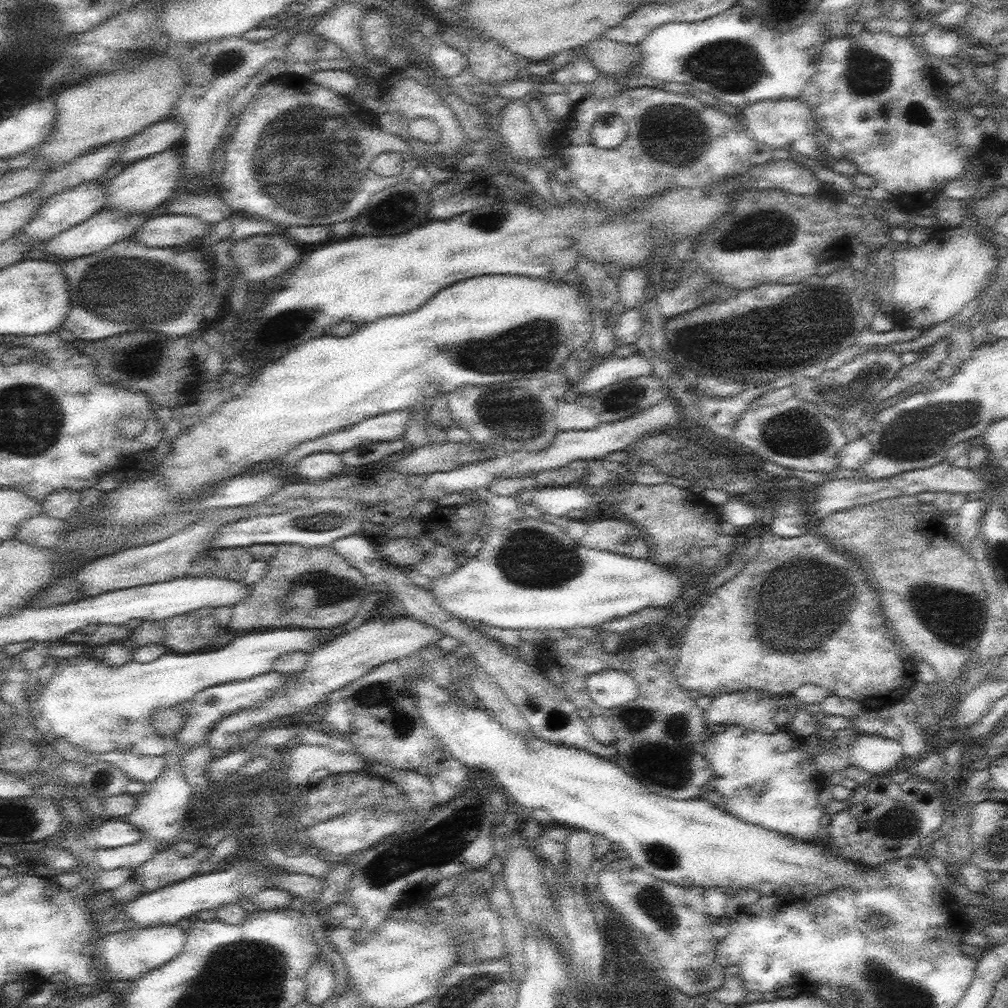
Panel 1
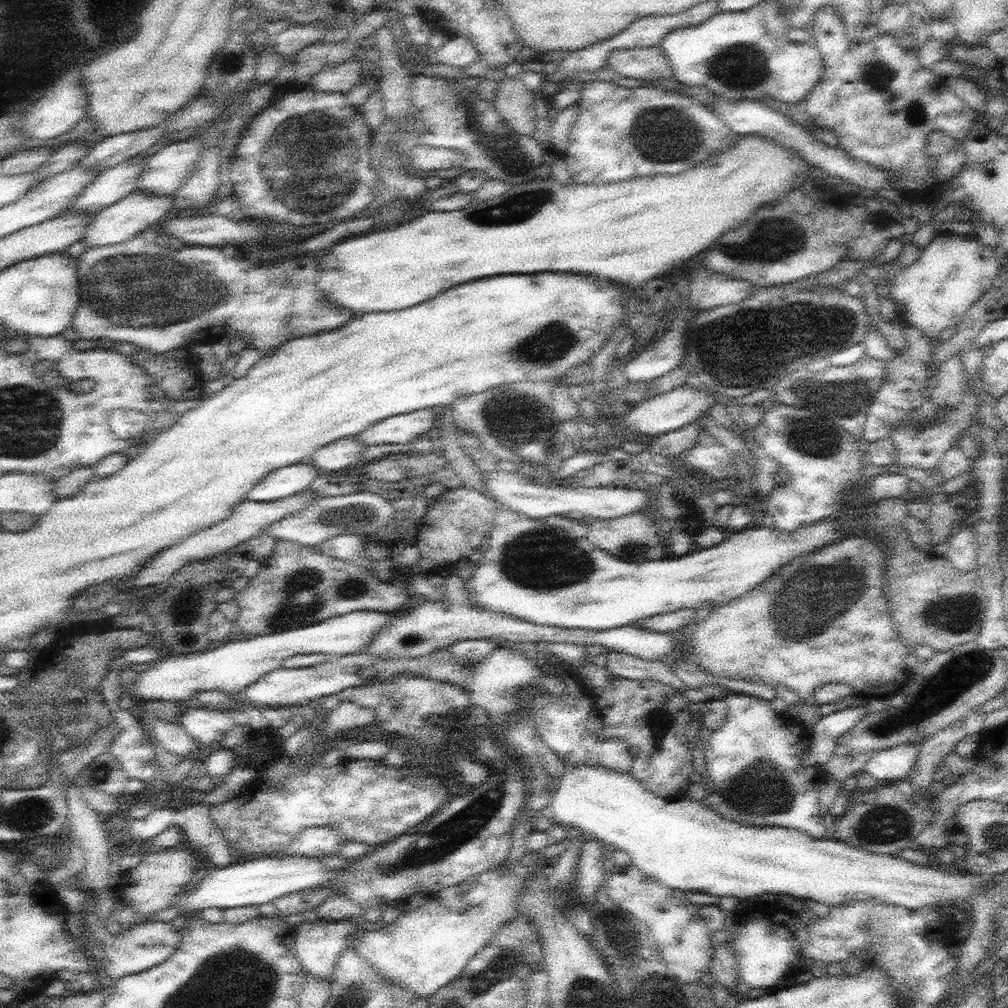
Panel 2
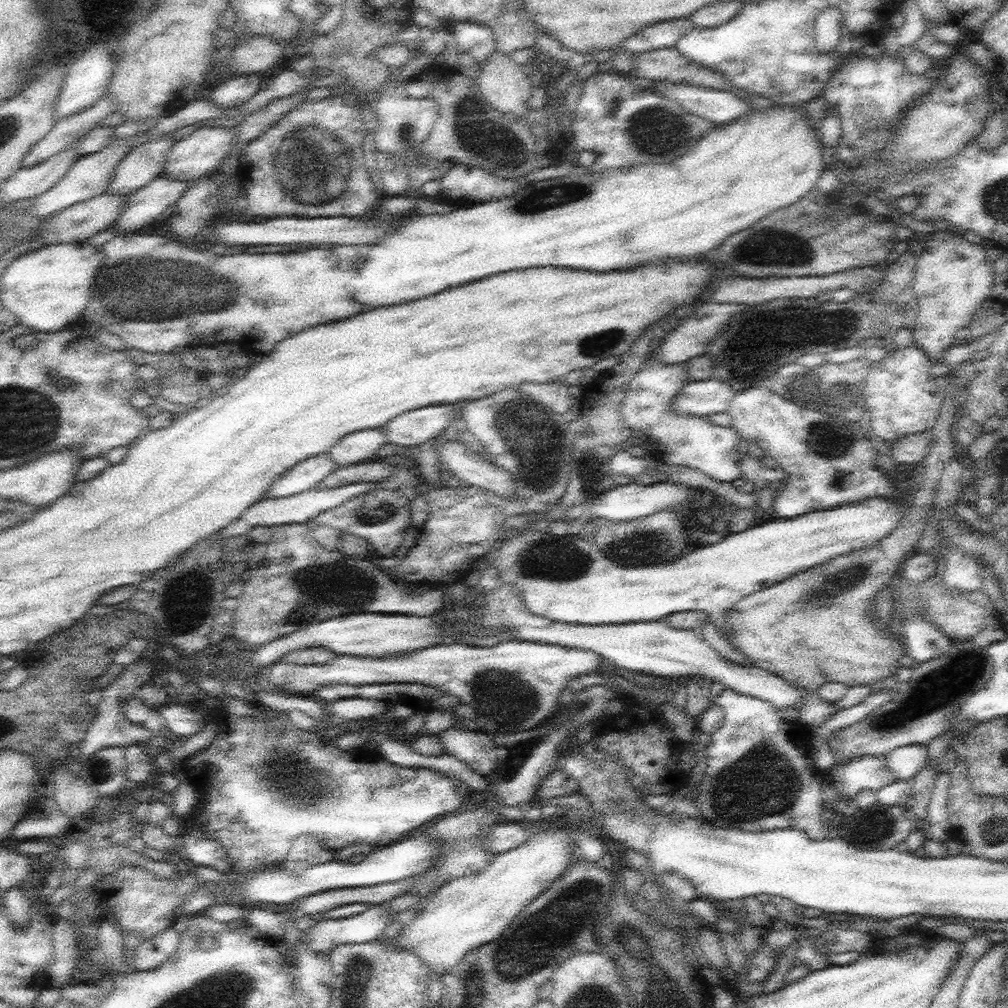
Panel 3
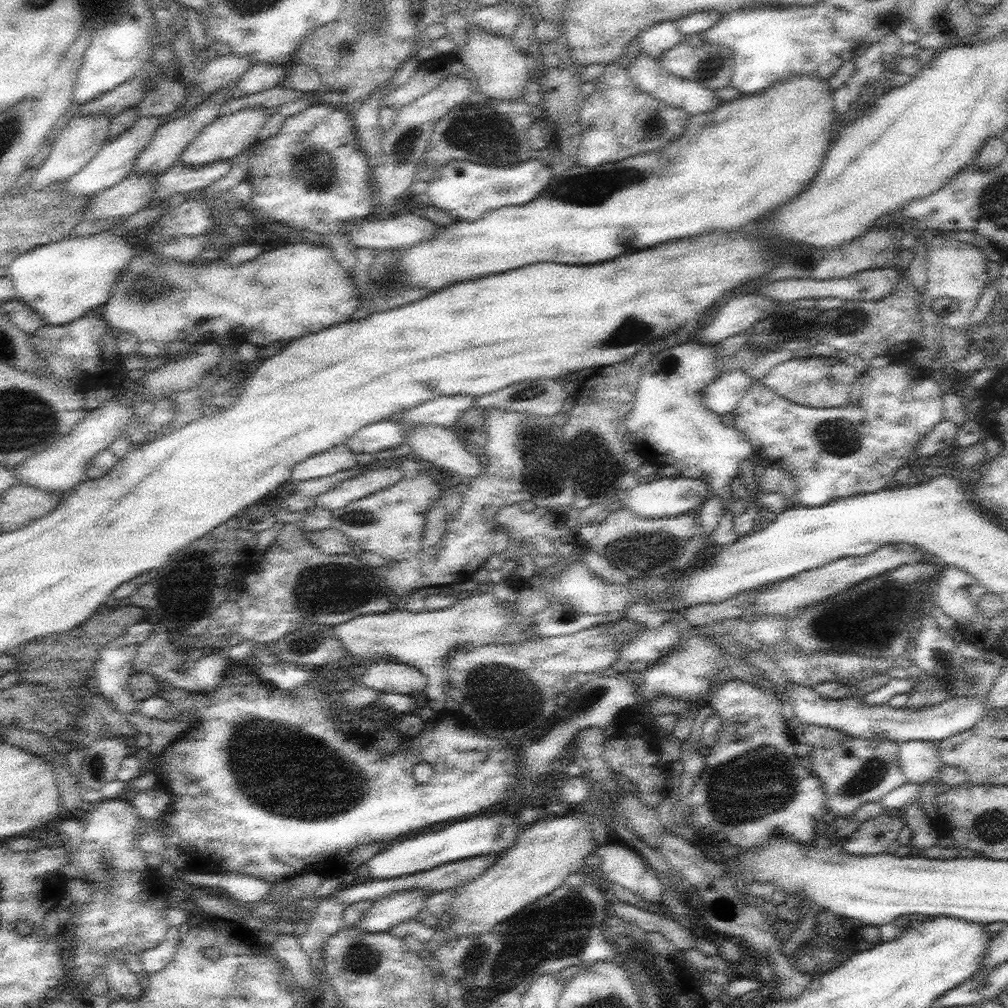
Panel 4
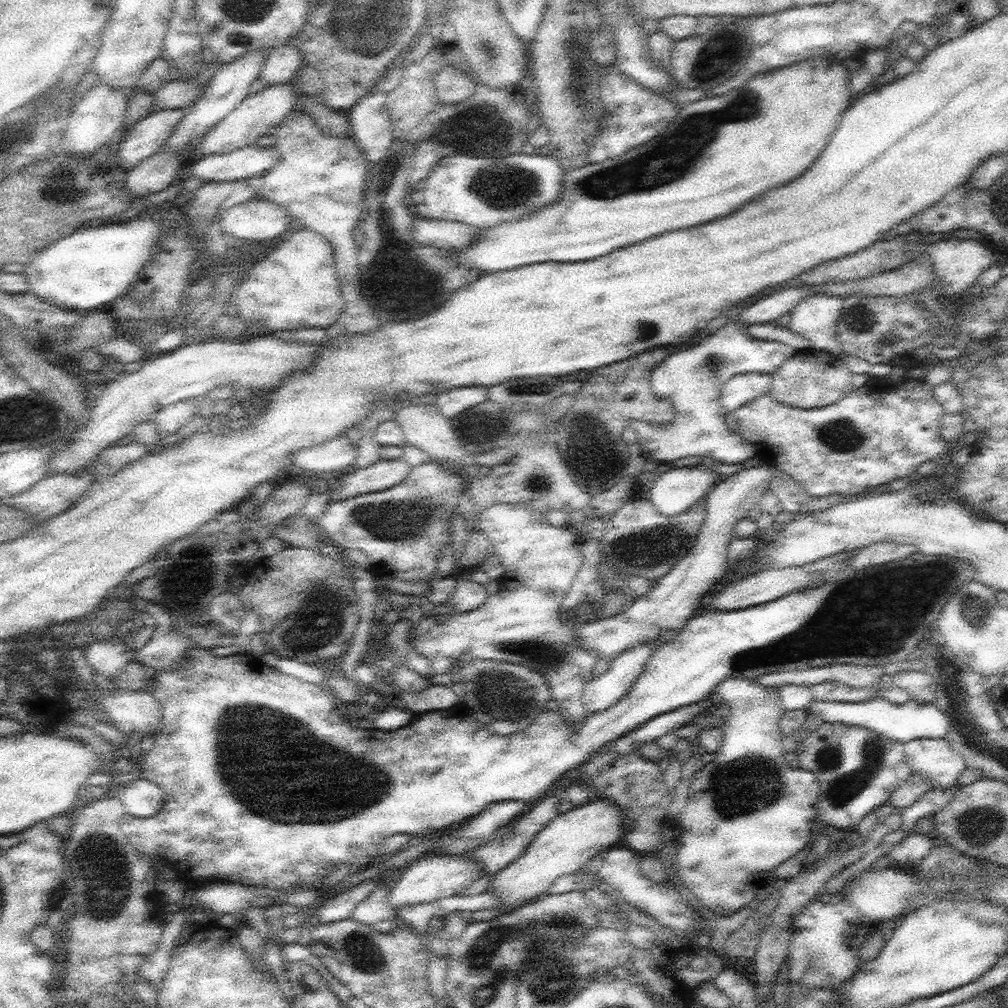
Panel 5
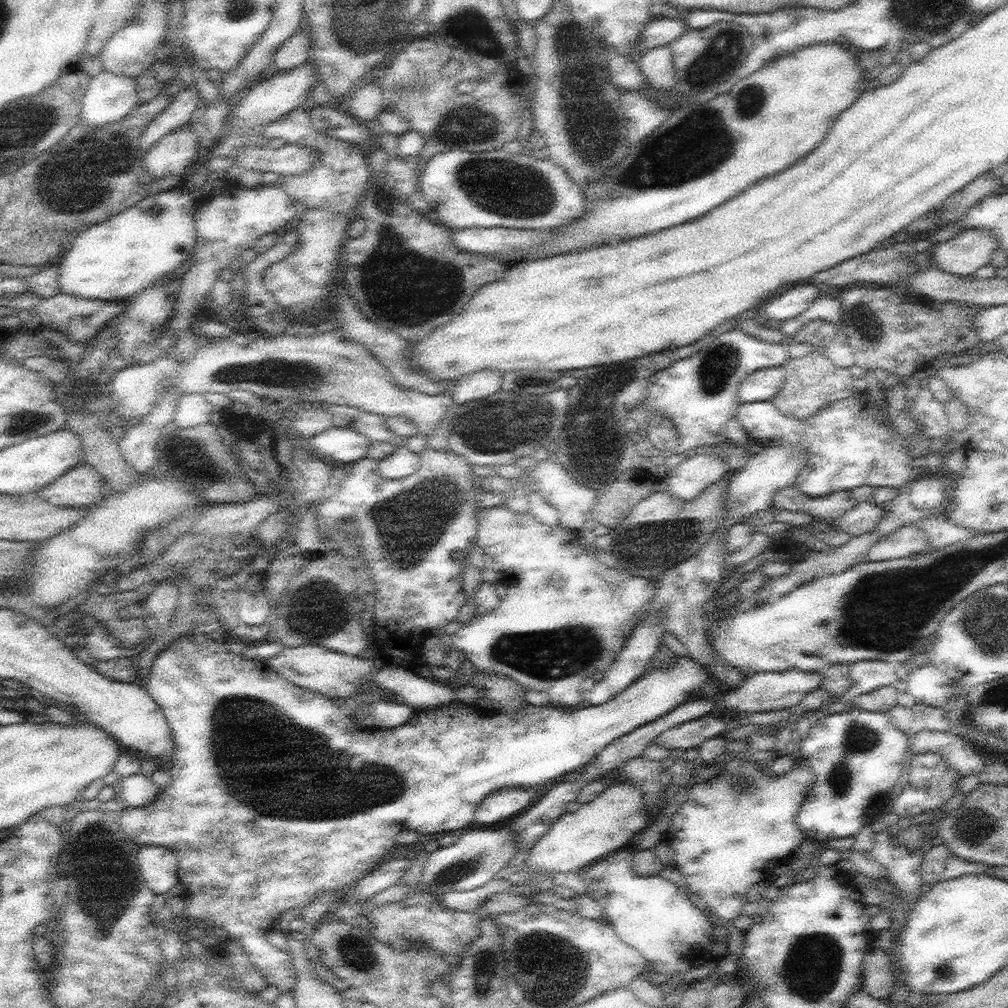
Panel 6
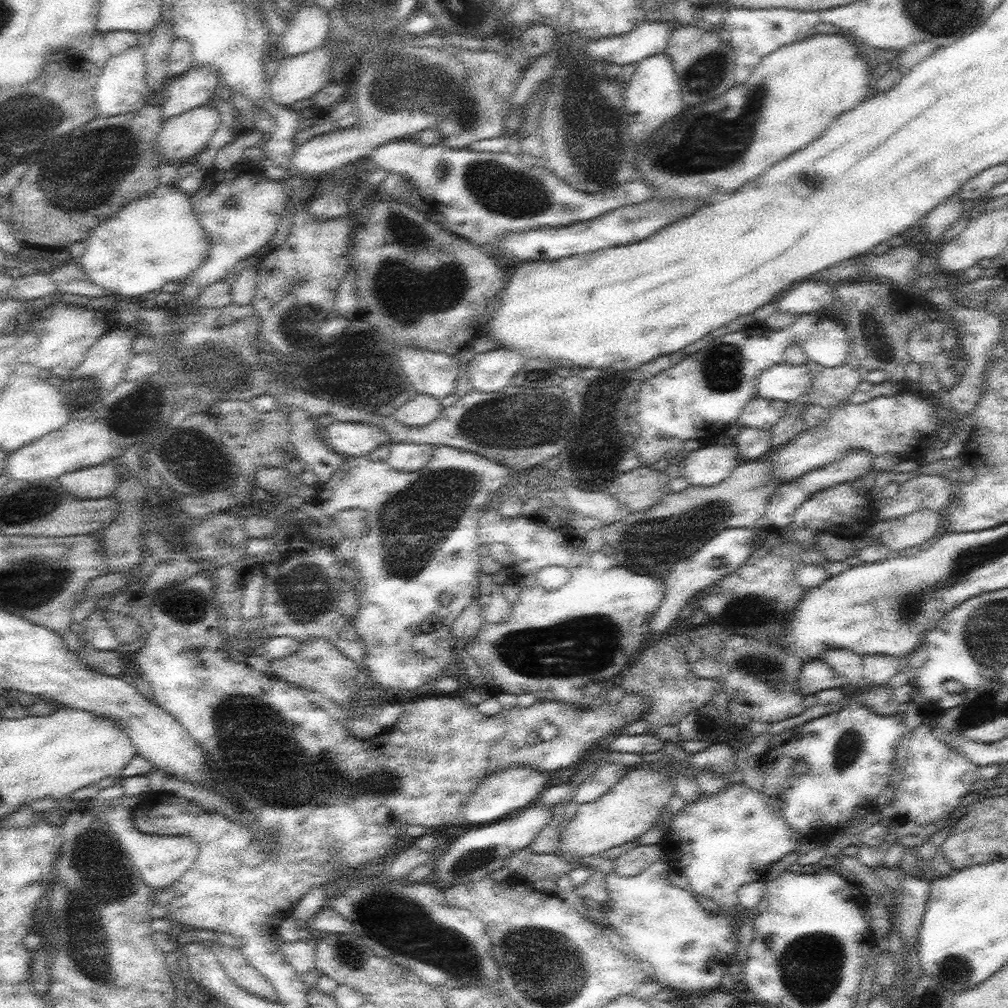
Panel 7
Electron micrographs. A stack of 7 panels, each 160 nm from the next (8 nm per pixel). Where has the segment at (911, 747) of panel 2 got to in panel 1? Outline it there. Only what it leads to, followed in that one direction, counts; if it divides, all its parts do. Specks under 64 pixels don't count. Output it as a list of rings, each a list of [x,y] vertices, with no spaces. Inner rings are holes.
[[[858,733],[849,746],[852,765],[867,770],[871,775],[886,775],[905,758],[900,740]]]

